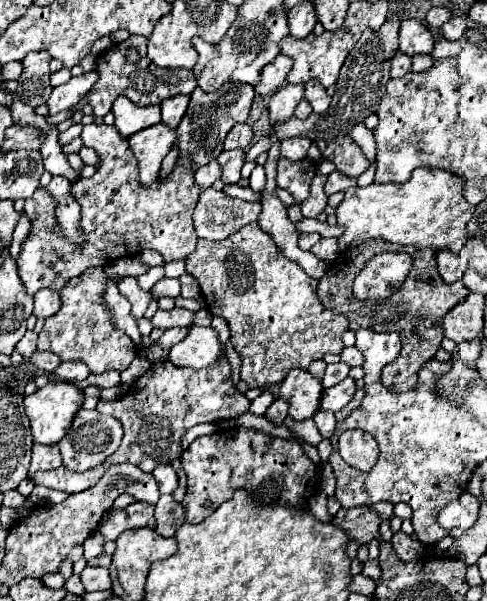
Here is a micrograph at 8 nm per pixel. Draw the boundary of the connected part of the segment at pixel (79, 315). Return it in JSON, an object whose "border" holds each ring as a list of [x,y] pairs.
{"border":[[[90,267],[90,273],[66,281],[66,285],[60,289],[62,307],[56,315],[46,319],[44,329],[38,335],[38,349],[52,351],[62,361],[82,361],[88,365],[90,373],[96,375],[110,369],[124,371],[136,357],[136,345],[130,341],[130,337],[126,337],[126,333],[120,333],[112,327],[110,313],[102,301],[104,287],[106,275],[100,267]]]}

